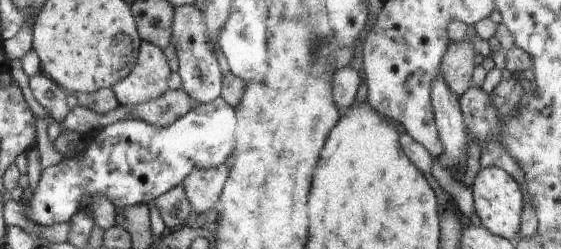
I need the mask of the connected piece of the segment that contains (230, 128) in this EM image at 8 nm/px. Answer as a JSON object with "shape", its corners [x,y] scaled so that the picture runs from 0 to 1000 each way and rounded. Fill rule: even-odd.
{"shape":[[[394,386],[371,418],[349,426],[324,474],[317,474],[299,506],[283,510],[250,478],[207,486],[185,514],[157,538],[153,606],[132,635],[116,635],[102,663],[77,679],[68,747],[59,767],[53,803],[36,819],[37,855],[50,884],[70,904],[121,896],[135,859],[146,855],[143,795],[146,779],[166,791],[169,779],[187,779],[205,835],[237,819],[267,823],[282,787],[296,779],[307,751],[326,731],[351,675],[374,675],[399,655],[412,627],[422,574],[424,450]]]}

